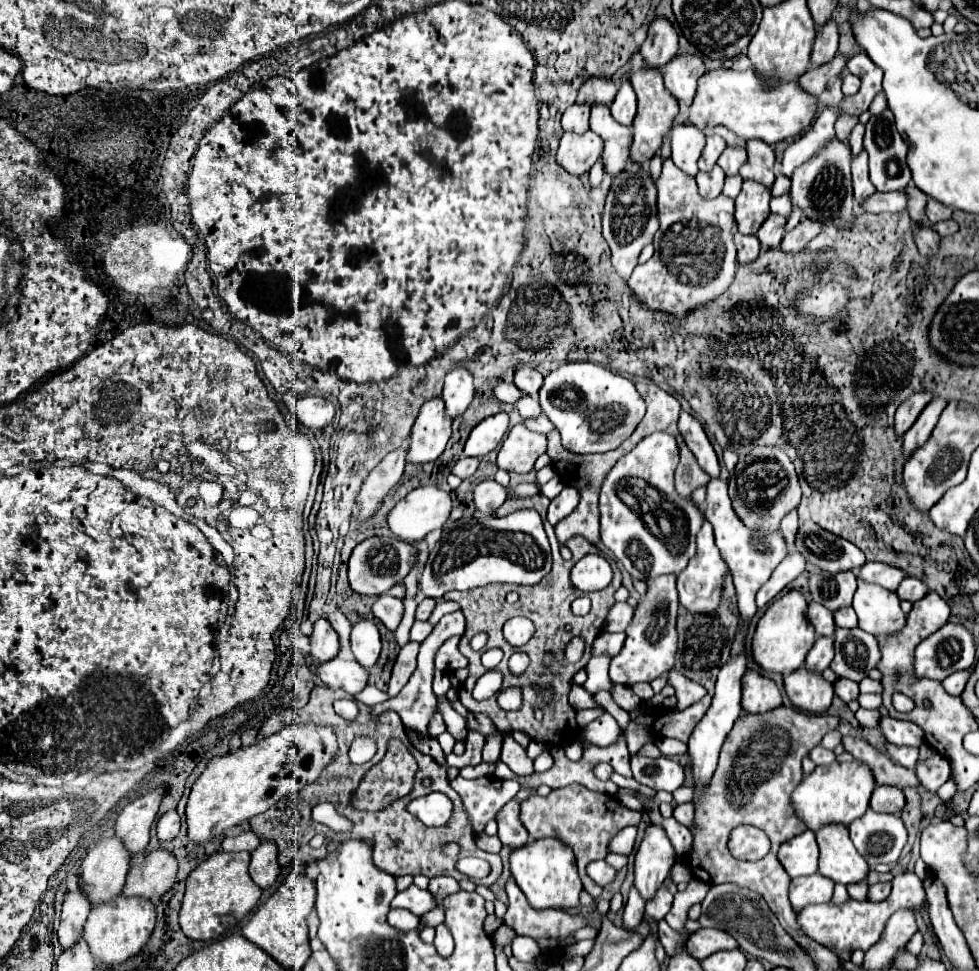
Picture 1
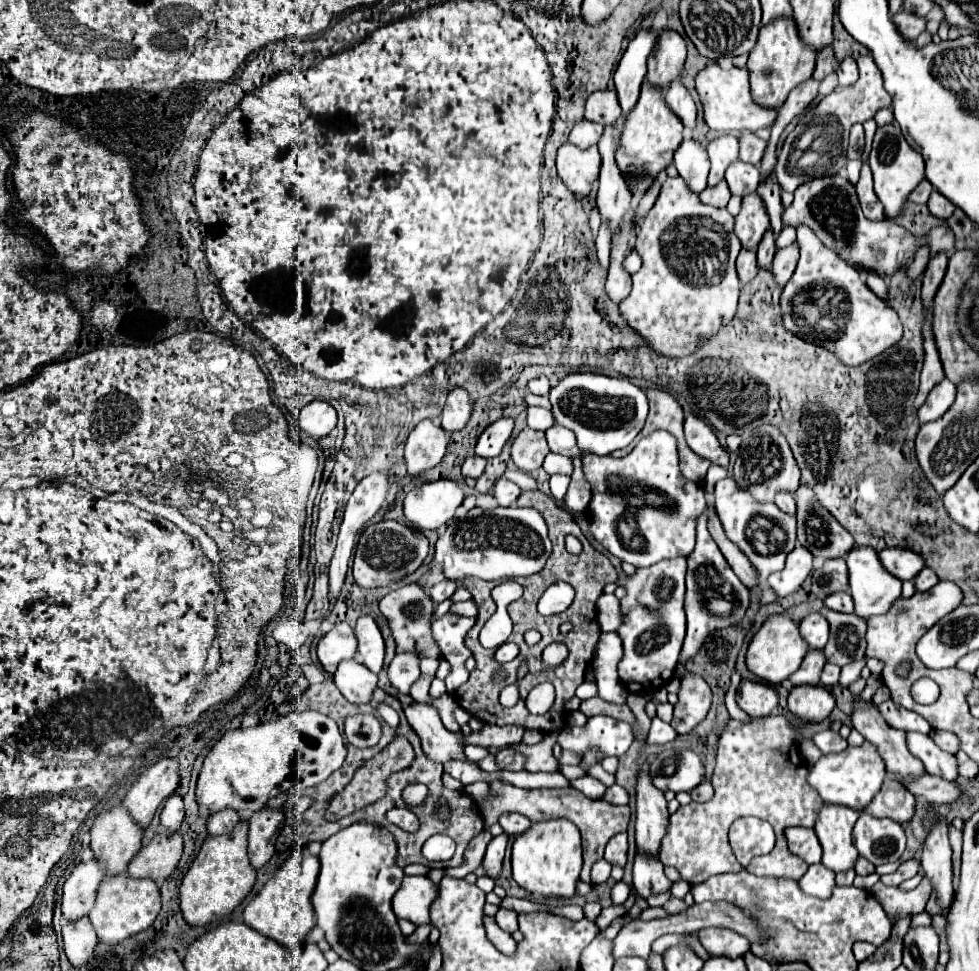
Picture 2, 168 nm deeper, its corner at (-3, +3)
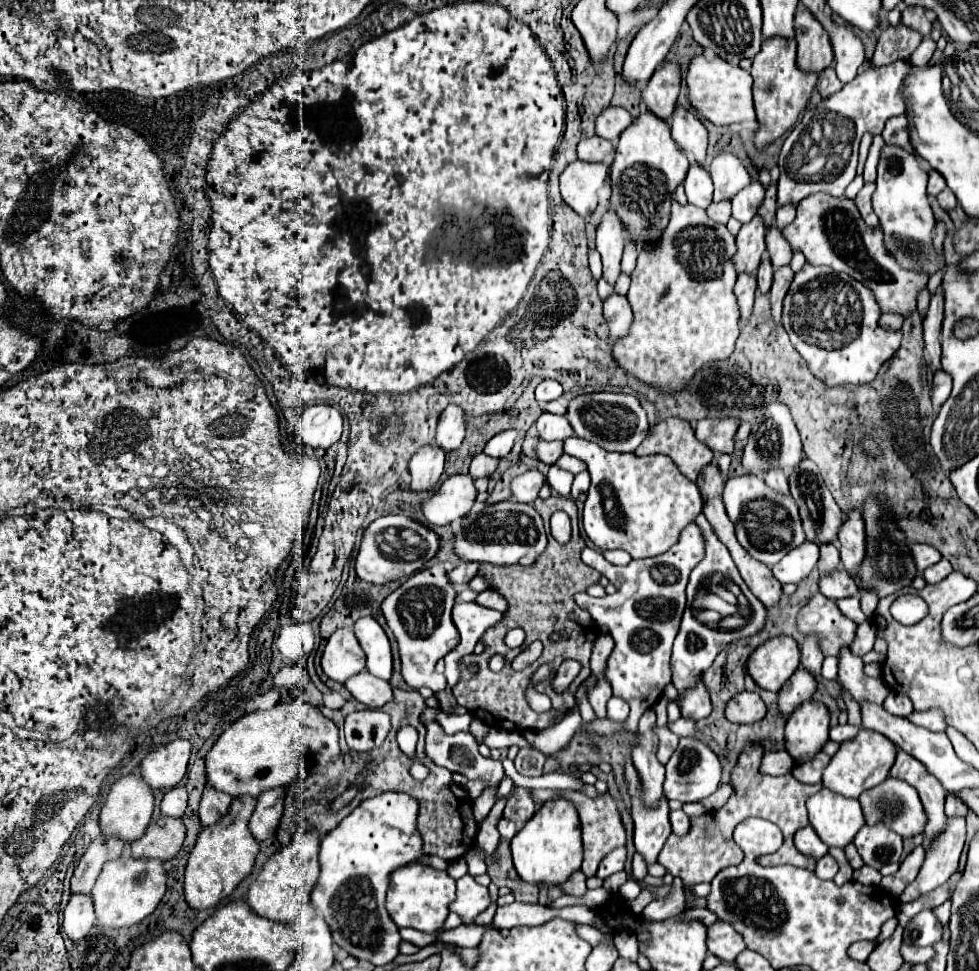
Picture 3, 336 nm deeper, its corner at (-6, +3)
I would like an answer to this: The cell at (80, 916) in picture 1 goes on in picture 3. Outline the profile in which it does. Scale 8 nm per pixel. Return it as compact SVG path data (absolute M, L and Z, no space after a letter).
M99 836L95 842L91 842L87 852L75 866L75 872L71 878L71 894L87 894L89 896L103 864L107 860L119 858L123 848L125 846L121 846L121 842L117 842L113 838L105 838L105 836Z

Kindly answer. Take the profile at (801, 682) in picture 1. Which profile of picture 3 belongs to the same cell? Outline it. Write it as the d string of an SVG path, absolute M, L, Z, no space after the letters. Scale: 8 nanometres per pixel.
M801 702L787 720L785 750L795 760L809 760L829 740L829 708L823 702Z

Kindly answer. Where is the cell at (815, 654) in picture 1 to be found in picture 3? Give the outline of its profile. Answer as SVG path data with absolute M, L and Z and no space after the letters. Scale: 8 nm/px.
M799 666L795 670L793 678L789 678L789 682L785 682L785 686L779 690L781 712L789 716L797 704L811 700L815 690L817 690L817 678L813 678L813 674L809 670Z

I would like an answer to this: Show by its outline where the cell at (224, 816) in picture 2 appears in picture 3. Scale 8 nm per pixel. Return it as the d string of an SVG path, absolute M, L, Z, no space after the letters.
M209 784L205 786L201 806L199 806L199 818L203 826L215 826L221 822L221 818L229 812L233 798L229 794L221 794L219 790L213 790Z

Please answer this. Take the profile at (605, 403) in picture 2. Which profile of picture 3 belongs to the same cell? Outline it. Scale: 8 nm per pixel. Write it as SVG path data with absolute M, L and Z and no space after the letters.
M591 392L575 396L567 406L567 420L577 436L599 444L607 452L633 452L643 442L645 434L649 434L647 412L637 394Z

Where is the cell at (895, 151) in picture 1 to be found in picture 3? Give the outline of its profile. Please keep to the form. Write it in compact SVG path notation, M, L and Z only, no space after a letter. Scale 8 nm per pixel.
M885 144L877 166L877 190L873 194L873 210L881 222L885 246L907 270L923 270L933 274L945 264L941 258L937 258L931 244L931 230L935 226L935 218L925 188L927 172L921 168L921 160L915 154L903 150L901 146Z

